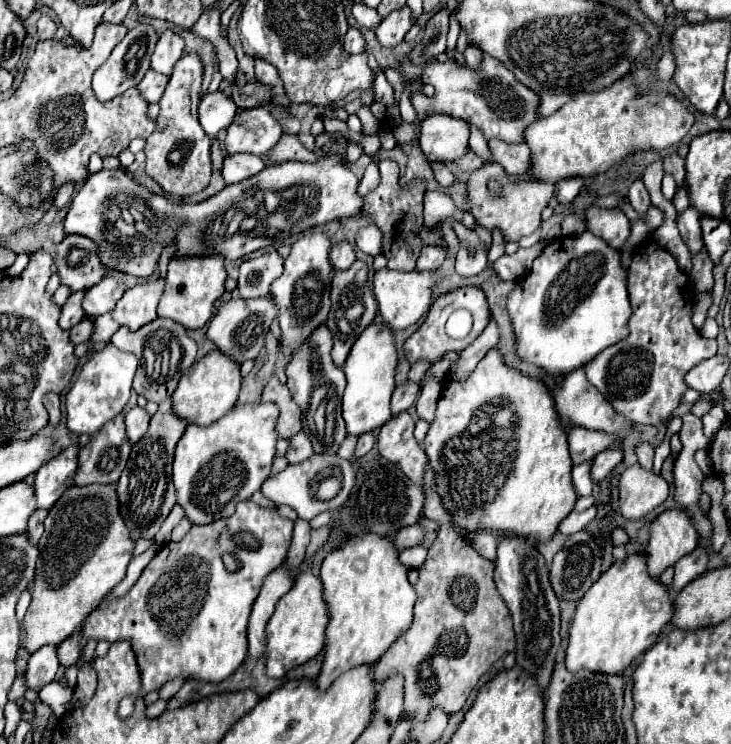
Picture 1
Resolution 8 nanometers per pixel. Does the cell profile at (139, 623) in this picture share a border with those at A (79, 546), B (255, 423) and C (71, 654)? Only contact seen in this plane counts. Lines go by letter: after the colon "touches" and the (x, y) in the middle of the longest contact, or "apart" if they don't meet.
A: touches (86, 616)
B: touches (223, 517)
C: touches (80, 644)

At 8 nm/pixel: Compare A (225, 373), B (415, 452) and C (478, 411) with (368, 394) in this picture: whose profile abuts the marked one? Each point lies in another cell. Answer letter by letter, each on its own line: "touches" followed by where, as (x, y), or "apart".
A: apart
B: touches (386, 422)
C: apart

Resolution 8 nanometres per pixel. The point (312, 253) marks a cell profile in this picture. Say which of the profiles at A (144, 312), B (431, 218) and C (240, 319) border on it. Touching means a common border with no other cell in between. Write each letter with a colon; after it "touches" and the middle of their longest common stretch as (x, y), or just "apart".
A: apart
B: apart
C: touches (275, 304)

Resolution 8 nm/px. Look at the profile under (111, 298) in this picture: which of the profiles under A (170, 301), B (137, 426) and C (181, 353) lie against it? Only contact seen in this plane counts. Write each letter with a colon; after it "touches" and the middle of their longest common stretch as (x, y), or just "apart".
A: apart
B: apart
C: apart

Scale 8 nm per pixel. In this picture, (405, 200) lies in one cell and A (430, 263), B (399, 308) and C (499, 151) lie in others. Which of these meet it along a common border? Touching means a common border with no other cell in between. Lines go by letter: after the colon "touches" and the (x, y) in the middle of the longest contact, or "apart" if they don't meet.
A: touches (427, 246)
B: touches (398, 270)
C: apart

